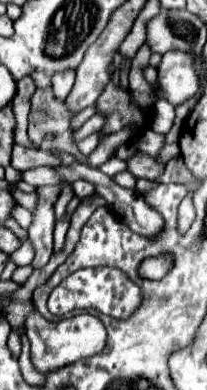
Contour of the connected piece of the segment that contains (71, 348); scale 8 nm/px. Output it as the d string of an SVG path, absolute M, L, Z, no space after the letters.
M34 308L26 317L24 327L26 327L28 341L30 341L32 363L40 373L50 373L54 369L60 369L62 365L92 357L92 355L100 353L106 345L106 329L104 329L102 321L97 316L87 312L58 322L51 322L46 321Z

